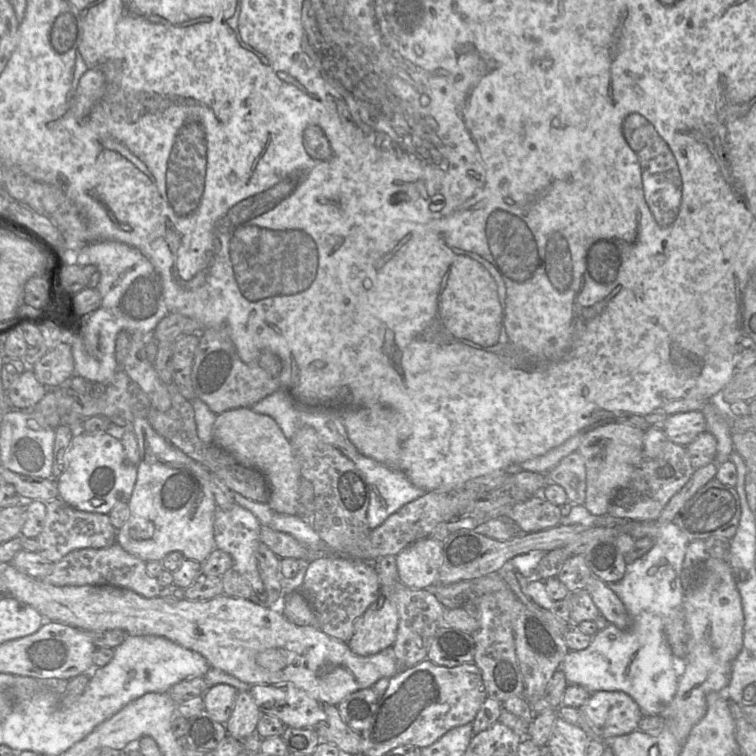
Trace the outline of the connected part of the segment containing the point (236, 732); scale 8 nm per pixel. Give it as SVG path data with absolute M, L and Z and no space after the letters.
M238 691L232 714L225 723L227 733L236 739L245 739L256 733L261 714L250 693Z

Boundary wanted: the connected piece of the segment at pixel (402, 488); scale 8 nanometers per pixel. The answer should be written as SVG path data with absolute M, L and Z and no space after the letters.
M361 453L358 456L355 461L367 467L366 471L369 473L366 479L369 487L366 518L370 530L379 527L404 505L426 493L416 487L402 471L392 469Z

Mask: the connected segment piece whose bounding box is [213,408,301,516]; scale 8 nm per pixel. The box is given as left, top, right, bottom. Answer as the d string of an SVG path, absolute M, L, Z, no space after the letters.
M237 408L218 414L213 425L213 443L229 453L244 467L258 470L266 478L270 497L268 506L276 513L301 516L299 485L300 466L290 441L273 418L258 414L251 408Z

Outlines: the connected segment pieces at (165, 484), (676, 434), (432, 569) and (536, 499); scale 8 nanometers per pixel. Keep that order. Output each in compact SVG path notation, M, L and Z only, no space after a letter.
M136 418L131 429L137 437L140 461L136 466L136 483L128 500L129 517L117 530L117 544L144 562L161 561L169 553L180 552L184 559L203 563L215 548L213 524L216 503L210 472L158 434L146 419Z
M691 411L668 416L662 429L670 441L686 447L705 432L707 426L701 411Z
M431 537L415 542L396 555L399 581L410 589L424 590L438 579L442 542Z
M535 495L513 505L504 518L513 520L523 532L534 533L558 526L561 511L542 495Z

